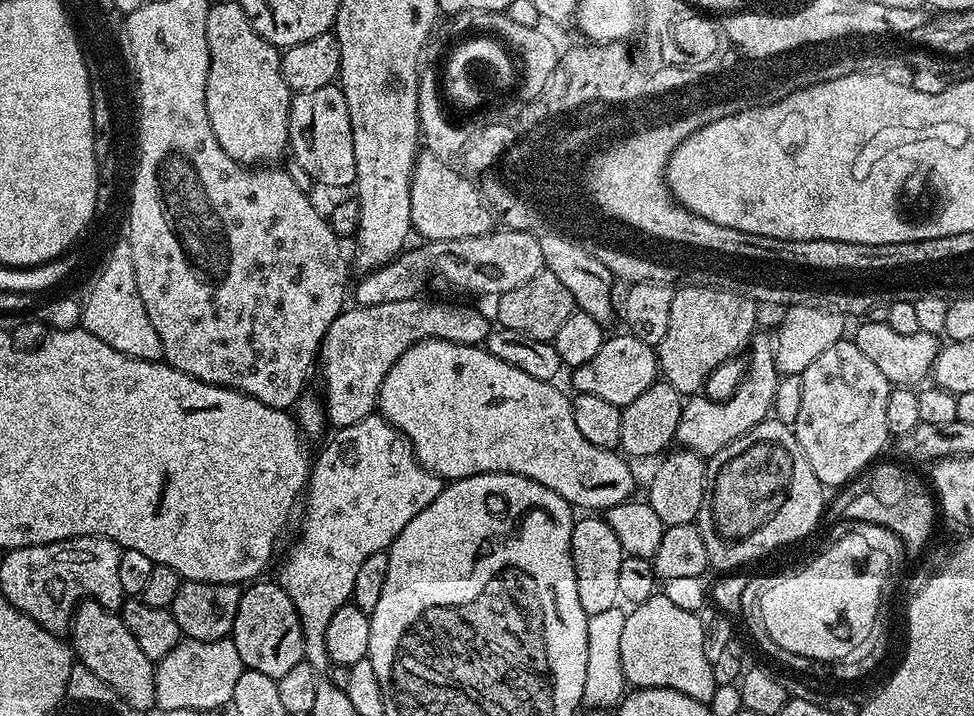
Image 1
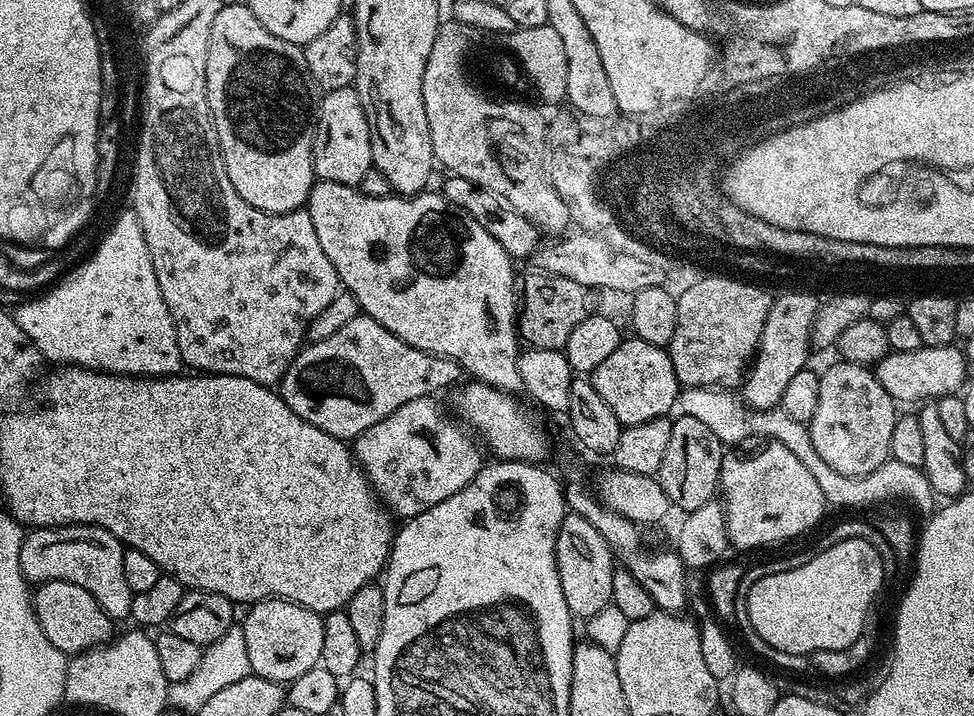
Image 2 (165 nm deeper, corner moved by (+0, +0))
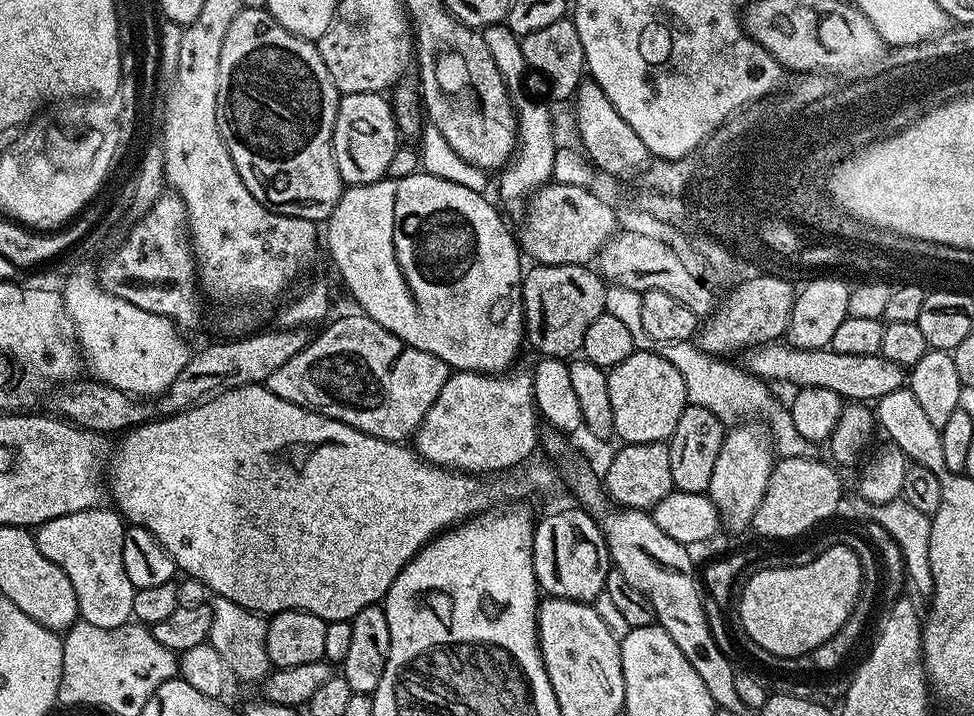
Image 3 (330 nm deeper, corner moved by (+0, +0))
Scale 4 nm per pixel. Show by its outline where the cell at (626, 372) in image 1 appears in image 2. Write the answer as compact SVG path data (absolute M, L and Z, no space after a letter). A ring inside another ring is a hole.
M635 338L621 339L618 350L613 350L591 372L590 379L594 390L602 394L604 401L610 405L610 410L614 410L614 418L618 418L622 426L668 416L671 408L677 407L682 391L667 348L659 348Z

